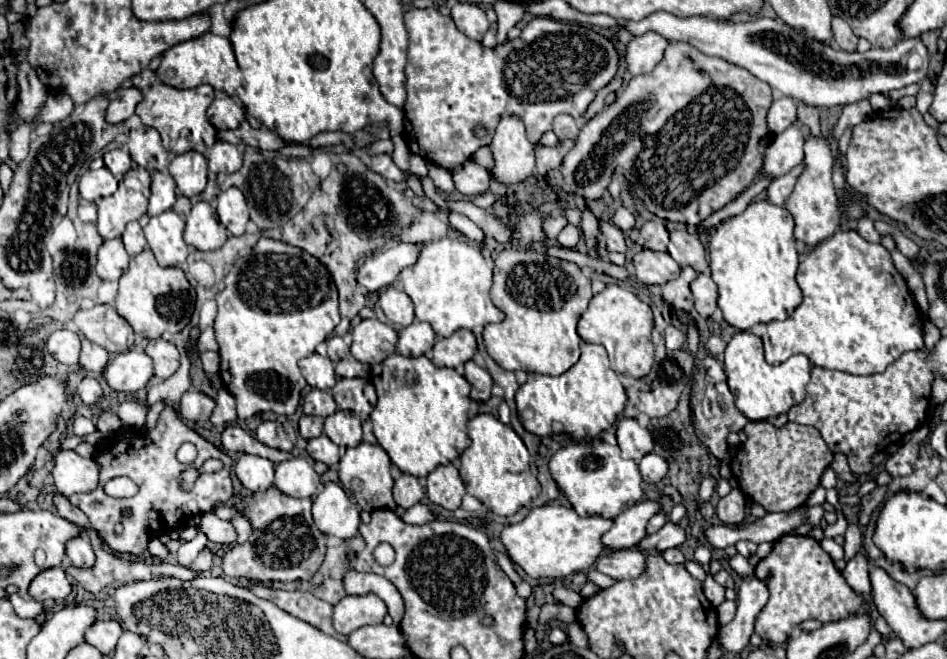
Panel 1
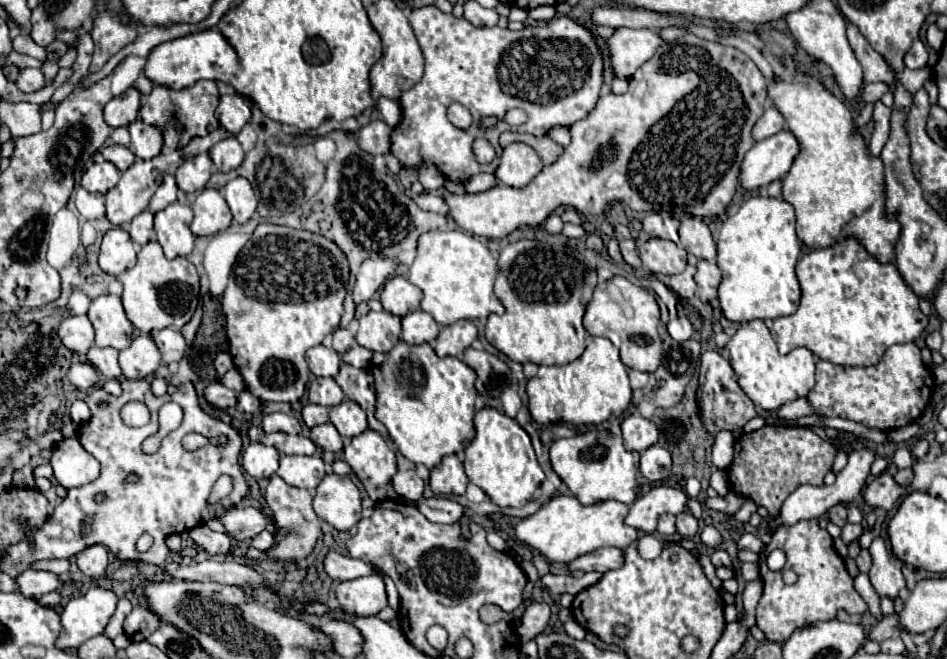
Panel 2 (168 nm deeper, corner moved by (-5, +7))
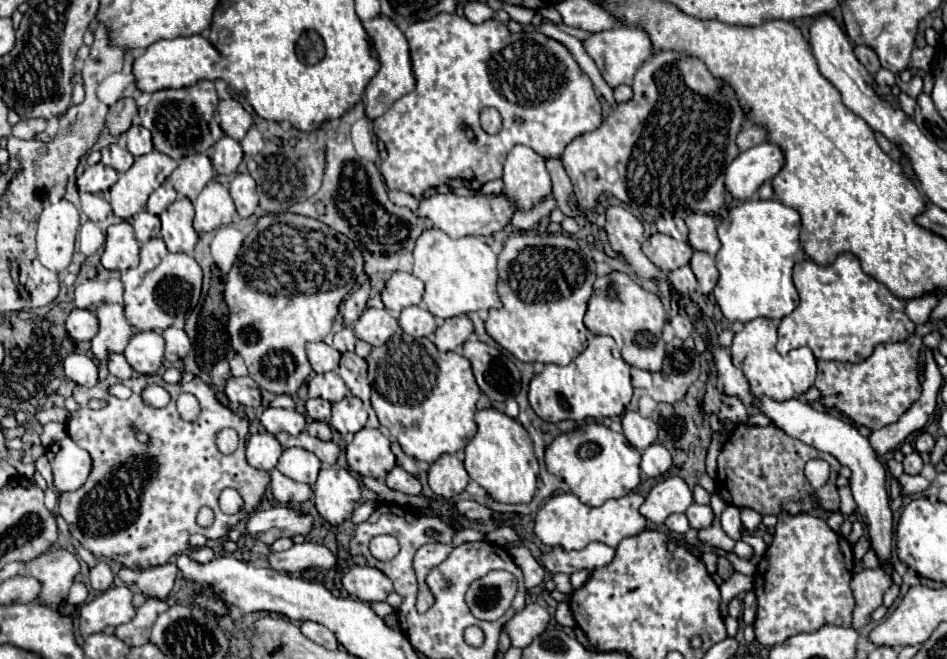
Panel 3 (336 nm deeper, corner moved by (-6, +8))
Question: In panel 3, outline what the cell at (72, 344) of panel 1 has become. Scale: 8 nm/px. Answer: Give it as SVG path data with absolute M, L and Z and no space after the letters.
M75 308L67 318L67 334L75 342L87 342L91 340L99 330L97 316L91 310L79 310Z

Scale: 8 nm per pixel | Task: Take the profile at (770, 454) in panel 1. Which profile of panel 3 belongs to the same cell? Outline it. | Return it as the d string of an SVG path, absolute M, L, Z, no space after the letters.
M739 424L729 434L729 440L725 442L719 460L717 460L717 494L725 500L735 504L737 508L753 508L759 514L799 514L813 510L811 496L815 494L803 474L803 468L809 460L821 458L827 460L831 466L831 476L825 486L817 490L817 498L821 500L821 508L829 512L839 510L839 494L835 486L837 472L841 468L839 460L831 454L823 454L815 448L809 448L807 444L801 444L801 440L793 440L791 436L785 436L781 428L777 426L751 426L751 424Z

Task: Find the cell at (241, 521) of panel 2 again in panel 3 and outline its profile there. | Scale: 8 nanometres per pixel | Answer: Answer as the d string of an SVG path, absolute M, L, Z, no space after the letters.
M277 506L269 510L255 510L247 518L247 532L255 540L263 540L265 544L271 544L275 538L281 536L295 536L295 534L307 534L311 530L313 518L309 514L301 514L297 510Z

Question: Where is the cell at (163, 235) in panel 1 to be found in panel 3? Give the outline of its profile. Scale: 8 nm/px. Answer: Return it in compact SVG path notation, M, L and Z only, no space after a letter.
M187 198L175 200L161 218L161 238L169 252L191 254L197 244L197 232L193 230L193 204Z

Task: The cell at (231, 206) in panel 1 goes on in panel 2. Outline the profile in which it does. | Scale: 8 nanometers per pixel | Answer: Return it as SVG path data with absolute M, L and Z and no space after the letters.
M236 177L226 183L224 199L232 211L234 221L238 223L246 223L256 211L256 195L252 191L250 181L244 177Z

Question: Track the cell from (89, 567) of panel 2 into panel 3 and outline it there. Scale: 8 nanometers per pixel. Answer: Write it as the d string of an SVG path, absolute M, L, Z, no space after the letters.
M97 562L91 570L89 570L89 578L91 578L91 586L95 590L107 590L113 584L113 572L105 562Z

